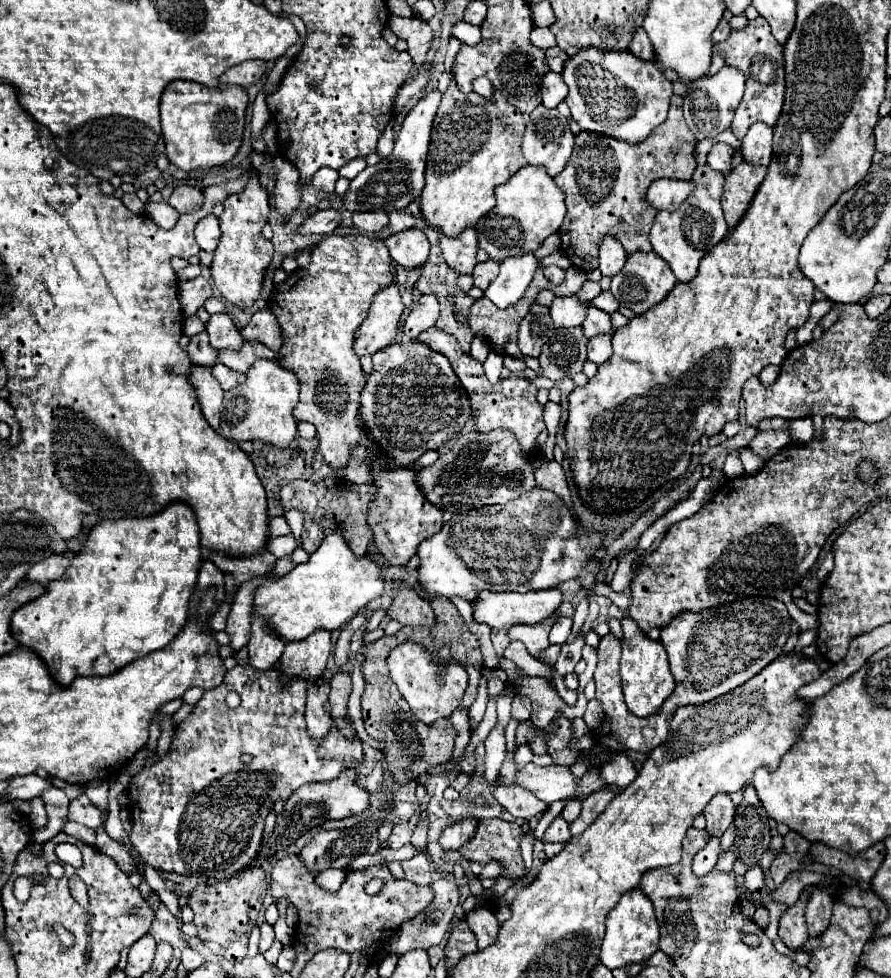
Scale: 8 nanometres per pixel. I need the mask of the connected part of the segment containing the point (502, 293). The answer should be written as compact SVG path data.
M524 254L520 258L506 258L500 264L498 278L484 290L486 298L498 308L514 306L526 292L536 270L534 254Z

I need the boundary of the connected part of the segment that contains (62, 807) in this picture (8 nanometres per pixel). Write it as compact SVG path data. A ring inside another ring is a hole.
M48 788L48 790L44 790L44 794L40 794L40 798L44 800L44 806L48 812L48 826L44 830L36 830L34 840L44 844L50 838L54 838L62 830L62 826L66 824L70 800L66 798L64 790L60 790L60 788Z

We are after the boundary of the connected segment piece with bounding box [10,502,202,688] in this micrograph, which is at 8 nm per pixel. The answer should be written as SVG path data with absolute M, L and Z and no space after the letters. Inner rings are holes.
M172 502L172 506L150 518L102 520L92 528L84 550L72 558L66 574L48 584L48 594L16 610L10 622L12 636L46 662L48 672L62 688L68 688L78 676L110 676L136 658L166 648L176 638L188 620L188 604L200 564L196 516L182 502Z

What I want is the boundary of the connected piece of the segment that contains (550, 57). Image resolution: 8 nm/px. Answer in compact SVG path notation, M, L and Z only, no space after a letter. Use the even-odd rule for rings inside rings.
M558 46L546 50L546 62L548 62L548 66L550 66L552 72L562 72L566 60L568 60L568 56L566 56L564 50L560 50Z

